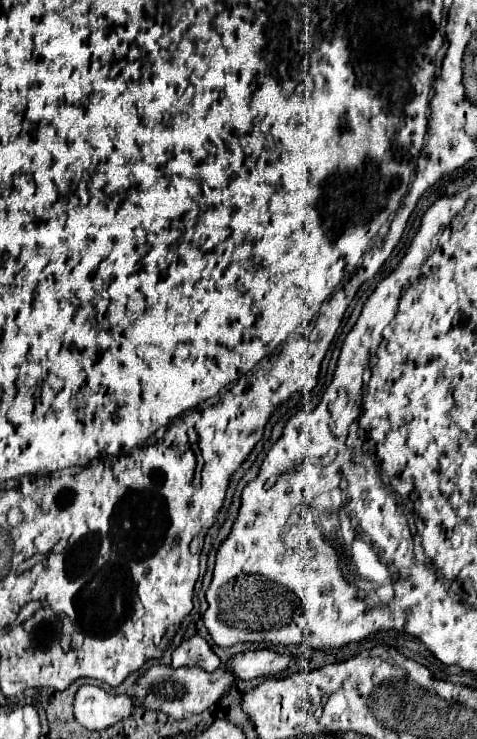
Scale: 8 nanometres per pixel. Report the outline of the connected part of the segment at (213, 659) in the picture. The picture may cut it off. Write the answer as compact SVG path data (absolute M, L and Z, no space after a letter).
M195 635L189 641L183 641L175 651L173 651L173 667L183 667L183 665L197 665L203 667L205 671L215 671L215 667L221 665L219 657L213 653L211 645L207 639Z

